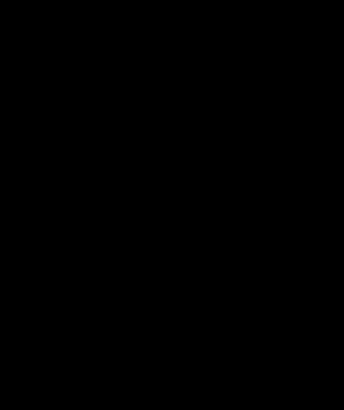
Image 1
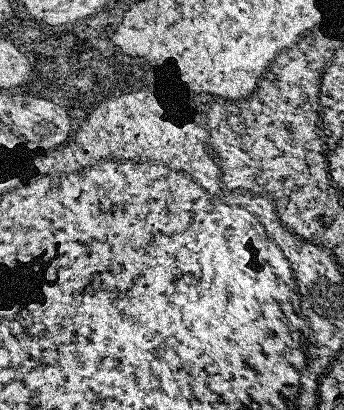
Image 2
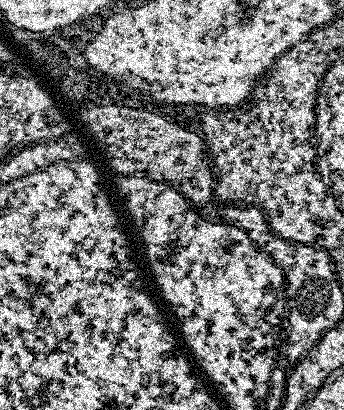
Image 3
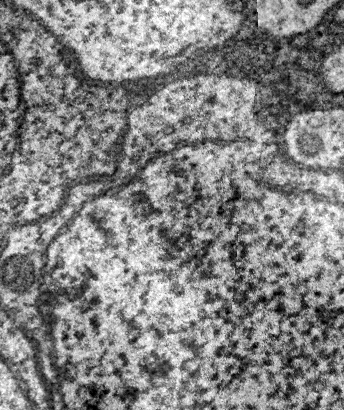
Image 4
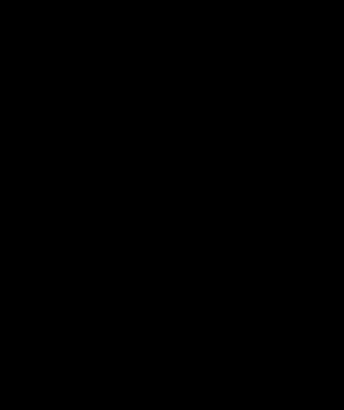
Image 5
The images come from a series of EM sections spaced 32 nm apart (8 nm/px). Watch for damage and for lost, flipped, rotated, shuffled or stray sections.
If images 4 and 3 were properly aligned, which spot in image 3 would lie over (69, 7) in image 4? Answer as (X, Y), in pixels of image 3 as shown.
(262, 32)

